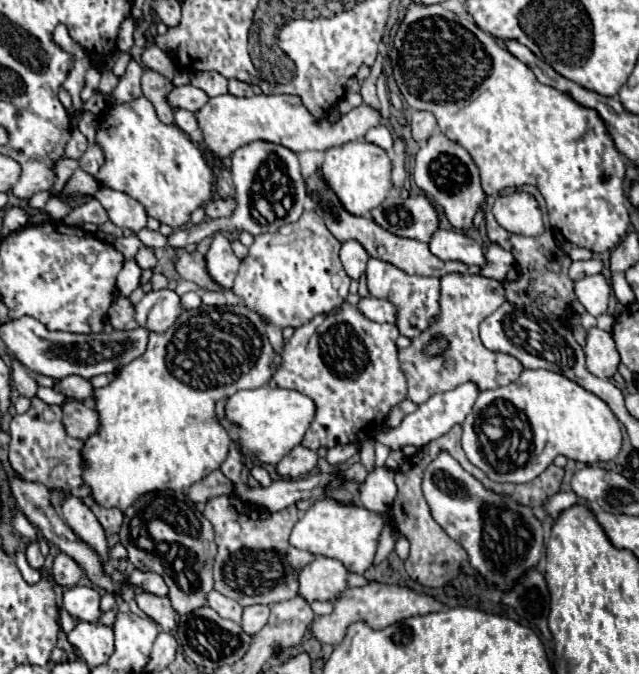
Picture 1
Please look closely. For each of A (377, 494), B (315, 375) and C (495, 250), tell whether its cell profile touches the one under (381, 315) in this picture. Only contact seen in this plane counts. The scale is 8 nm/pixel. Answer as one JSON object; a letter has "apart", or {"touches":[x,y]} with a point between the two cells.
{"A":"apart","B":{"touches":[373,320]},"C":"apart"}

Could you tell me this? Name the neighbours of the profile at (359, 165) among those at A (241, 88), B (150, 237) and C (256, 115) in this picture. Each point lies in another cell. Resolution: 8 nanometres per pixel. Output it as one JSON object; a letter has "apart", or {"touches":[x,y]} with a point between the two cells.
{"A":"apart","B":"apart","C":{"touches":[343,145]}}

